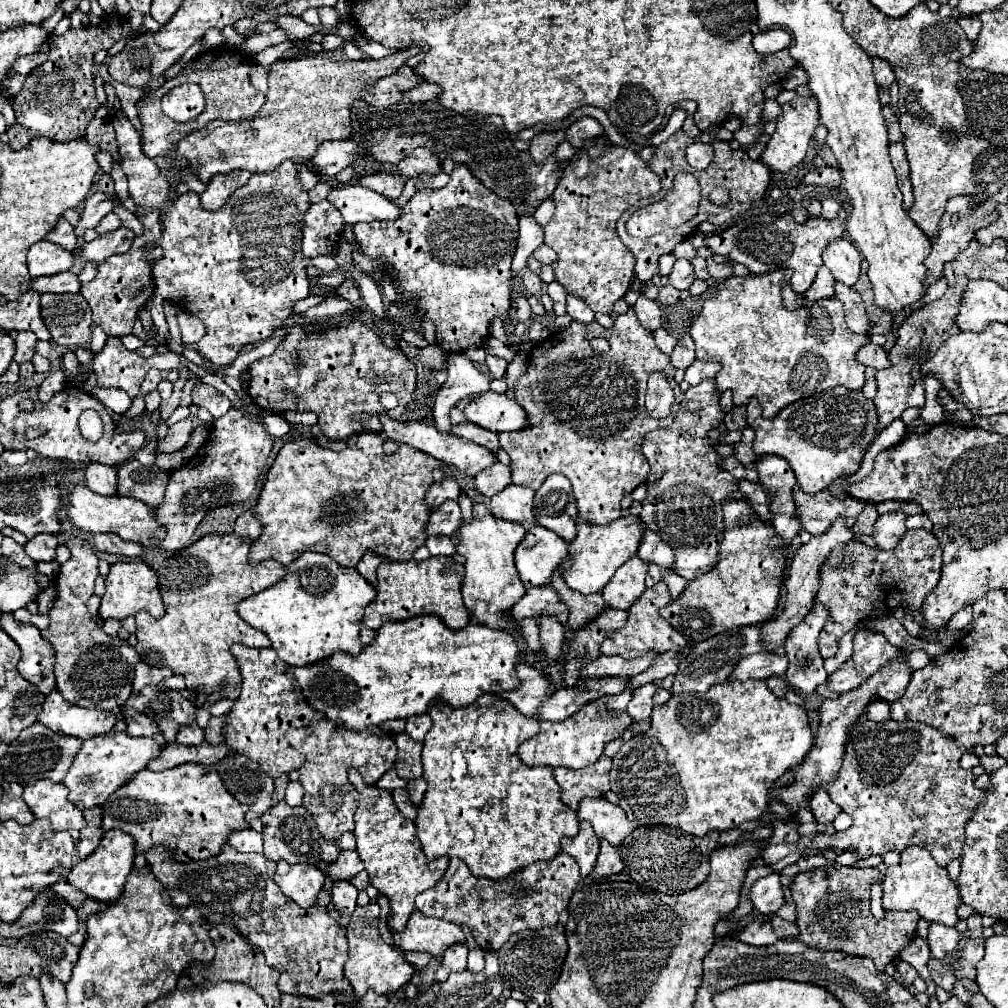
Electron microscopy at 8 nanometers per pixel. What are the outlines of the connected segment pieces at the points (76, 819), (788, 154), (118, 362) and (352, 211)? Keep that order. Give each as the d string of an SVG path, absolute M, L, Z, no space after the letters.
M41 779L25 787L23 799L37 819L45 817L51 821L53 831L83 829L85 827L83 813L67 799L67 793L69 791L63 783Z
M797 97L791 103L783 105L783 113L777 121L777 129L771 135L771 141L767 143L761 161L769 165L771 171L789 171L795 165L799 165L809 149L809 143L815 137L815 129L819 125L819 111L817 111L817 99L815 97Z
M109 337L103 351L95 355L93 361L99 387L117 387L127 391L129 397L139 393L139 387L153 365L157 365L157 359L145 359L135 351L127 351L119 337Z
M333 187L329 197L341 211L345 223L355 225L359 221L391 221L399 217L399 207L383 195L365 187Z

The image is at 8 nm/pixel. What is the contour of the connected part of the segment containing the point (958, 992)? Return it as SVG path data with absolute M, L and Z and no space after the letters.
M961 981L961 983L957 983L955 985L955 989L953 989L953 995L955 997L959 997L967 1007L969 1007L969 1001L971 1001L971 995L975 995L975 993L971 993L971 989L977 989L977 983L971 983L971 981Z

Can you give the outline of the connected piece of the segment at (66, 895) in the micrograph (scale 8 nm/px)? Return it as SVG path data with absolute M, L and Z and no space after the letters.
M59 881L59 883L55 883L53 887L47 887L45 891L55 891L55 893L59 893L73 909L79 909L81 903L87 899L85 893L81 893L79 889L75 889L75 887L73 887L71 883L67 883L67 881Z

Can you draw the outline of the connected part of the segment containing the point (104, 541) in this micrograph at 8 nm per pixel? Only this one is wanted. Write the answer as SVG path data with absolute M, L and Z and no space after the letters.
M95 533L95 547L103 553L115 553L115 555L125 555L131 559L141 559L145 555L145 547L139 547L139 543L123 541L115 533Z

